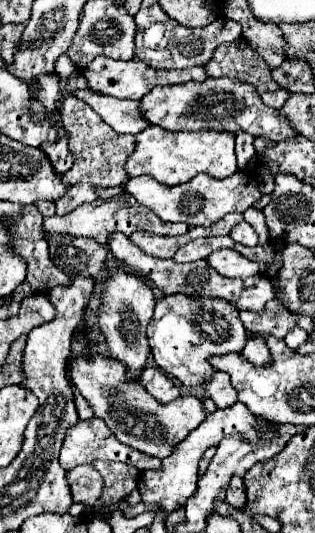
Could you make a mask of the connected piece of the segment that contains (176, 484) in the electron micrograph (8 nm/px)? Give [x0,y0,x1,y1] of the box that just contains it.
[138,403,276,517]

